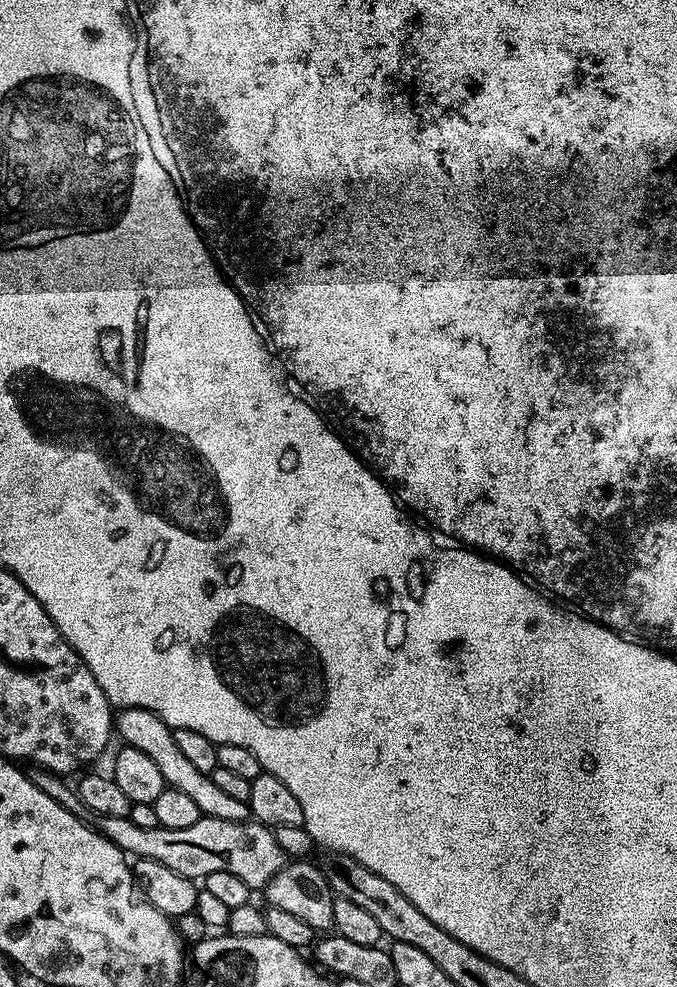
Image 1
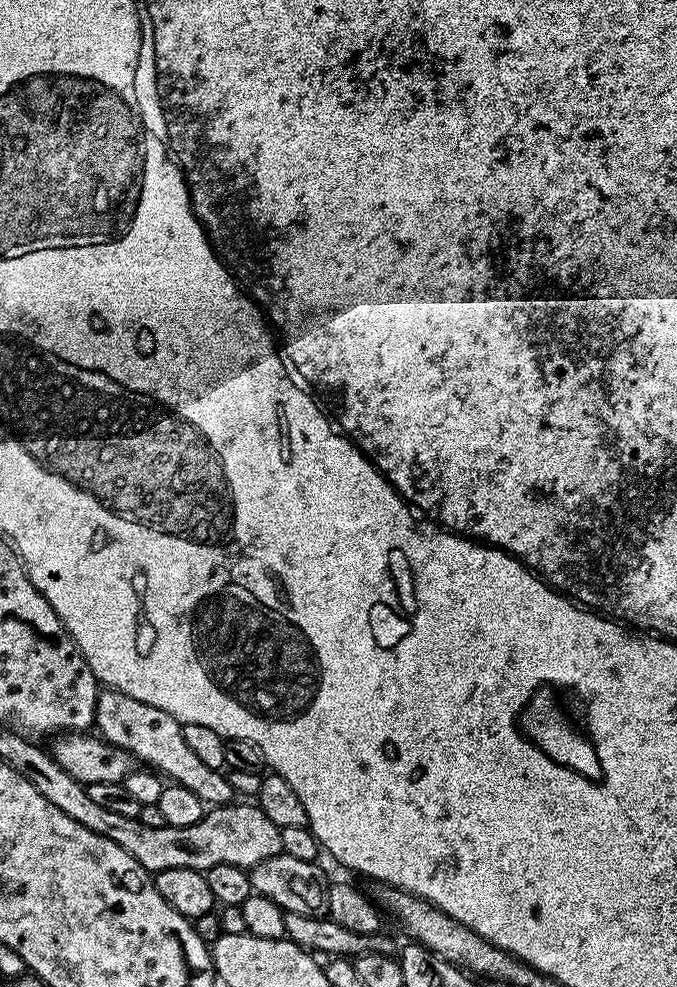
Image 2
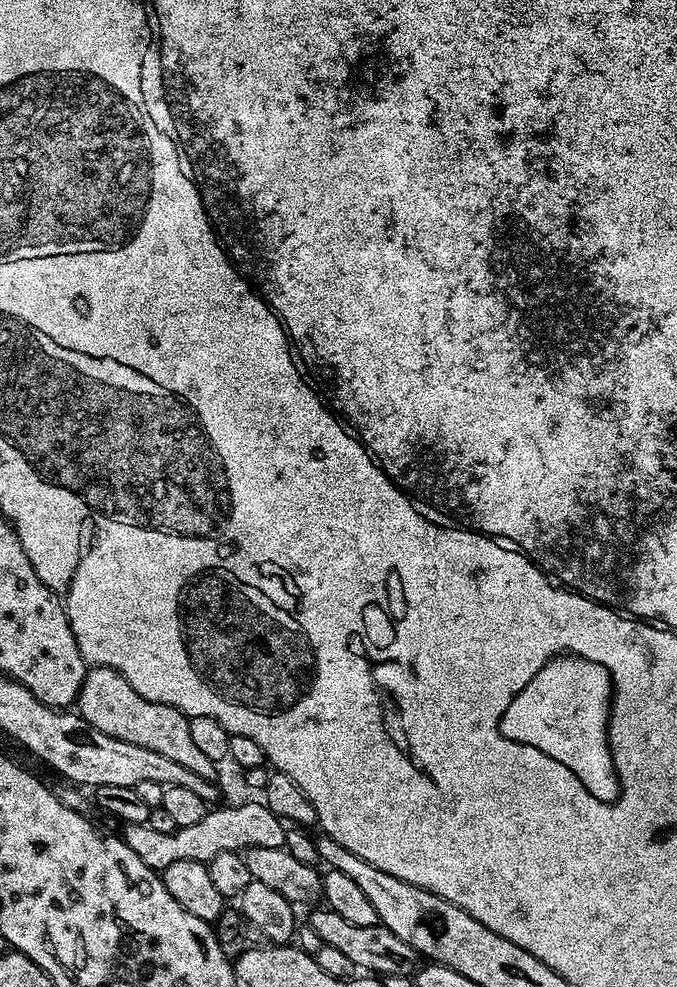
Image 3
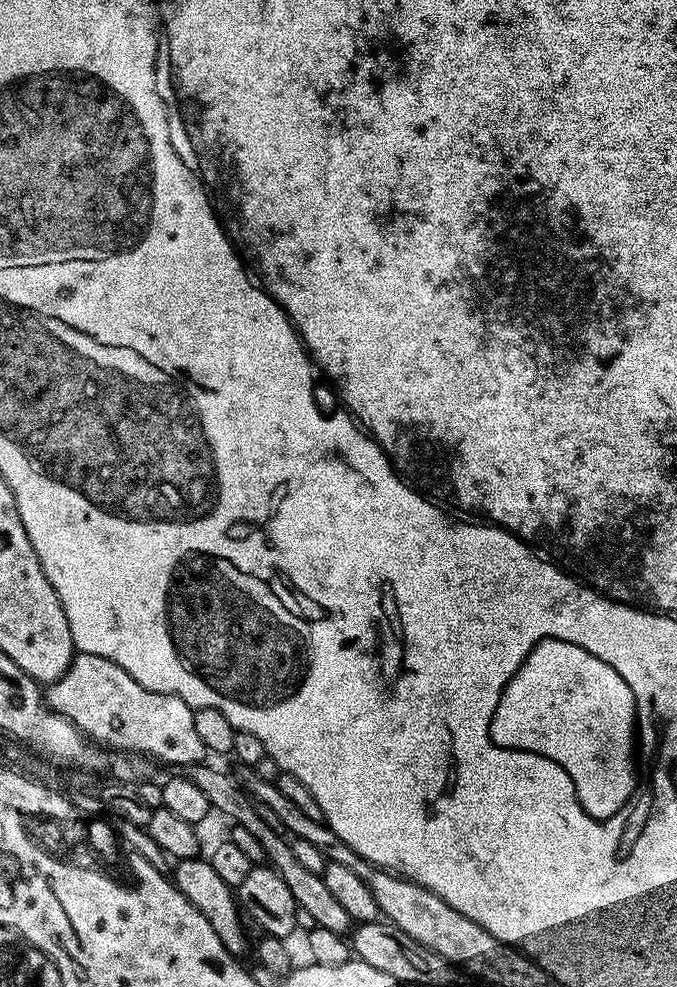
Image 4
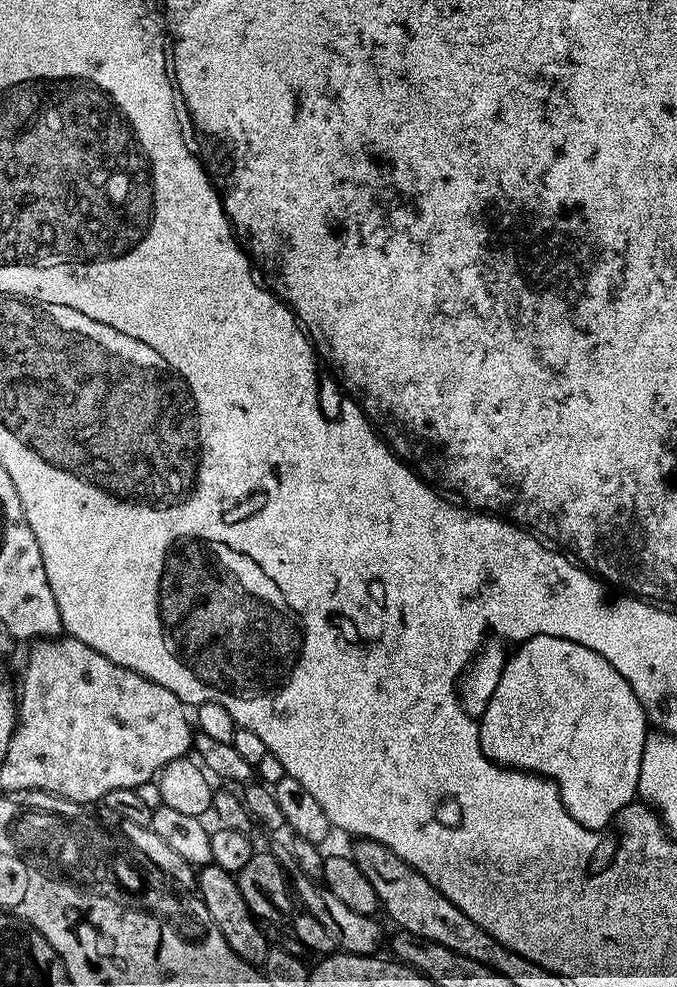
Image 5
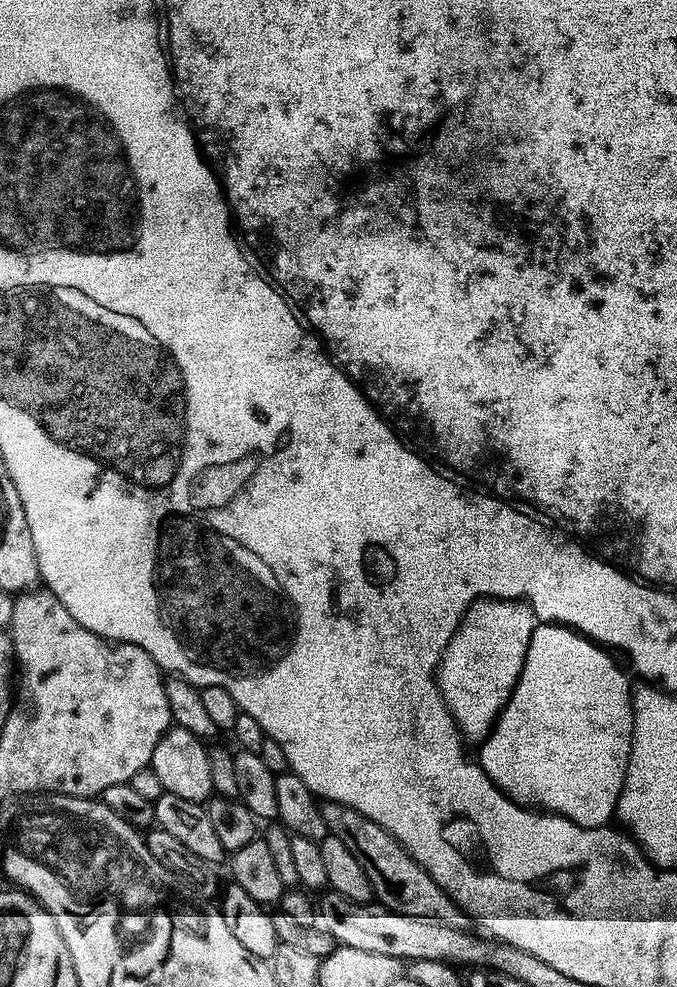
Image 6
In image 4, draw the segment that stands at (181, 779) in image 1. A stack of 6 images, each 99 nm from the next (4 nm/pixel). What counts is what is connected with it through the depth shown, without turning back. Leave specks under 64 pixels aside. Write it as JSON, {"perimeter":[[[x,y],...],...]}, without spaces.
{"perimeter":[[[81,652],[73,655],[72,665],[66,670],[66,674],[47,685],[46,703],[72,722],[89,740],[105,749],[135,752],[153,761],[161,760],[164,764],[180,764],[179,766],[199,764],[205,759],[206,749],[194,728],[195,714],[189,704],[182,702],[182,698],[177,696],[146,690],[146,686],[142,686],[142,682],[134,682],[134,678],[130,678],[130,674],[122,670],[122,666],[106,658],[98,658],[98,654]]]}

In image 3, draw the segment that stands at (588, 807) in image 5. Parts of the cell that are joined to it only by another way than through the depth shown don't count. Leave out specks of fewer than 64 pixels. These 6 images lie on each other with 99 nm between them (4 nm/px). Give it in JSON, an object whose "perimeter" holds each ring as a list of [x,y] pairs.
{"perimeter":[[[558,656],[551,660],[506,706],[506,714],[500,719],[500,729],[506,738],[518,742],[522,746],[534,746],[542,754],[554,758],[554,762],[562,762],[582,786],[598,802],[612,804],[620,797],[620,779],[616,773],[616,767],[612,761],[612,751],[608,745],[608,712],[612,709],[612,680],[608,677],[608,671],[598,662],[590,662],[581,656]]]}

